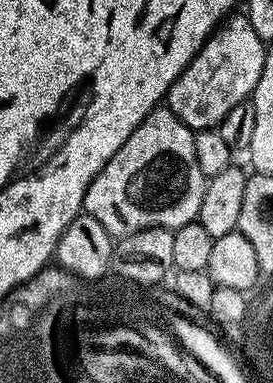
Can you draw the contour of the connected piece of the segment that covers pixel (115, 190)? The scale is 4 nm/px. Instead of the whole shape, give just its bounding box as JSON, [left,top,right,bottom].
[83,108,208,240]

